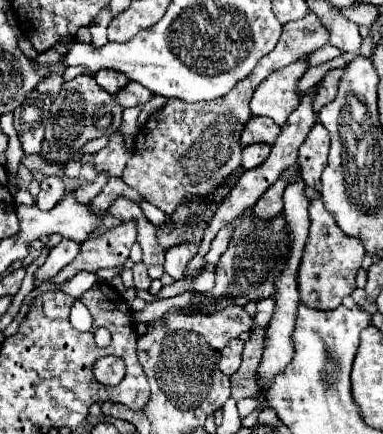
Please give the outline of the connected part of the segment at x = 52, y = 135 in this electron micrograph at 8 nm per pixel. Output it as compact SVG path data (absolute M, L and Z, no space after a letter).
M80 74L74 80L62 84L58 98L52 102L48 124L50 128L46 128L46 142L50 150L42 158L52 158L62 166L72 156L72 152L80 150L88 140L110 136L114 130L118 130L122 124L122 108L112 102L112 96L96 84L94 76Z

